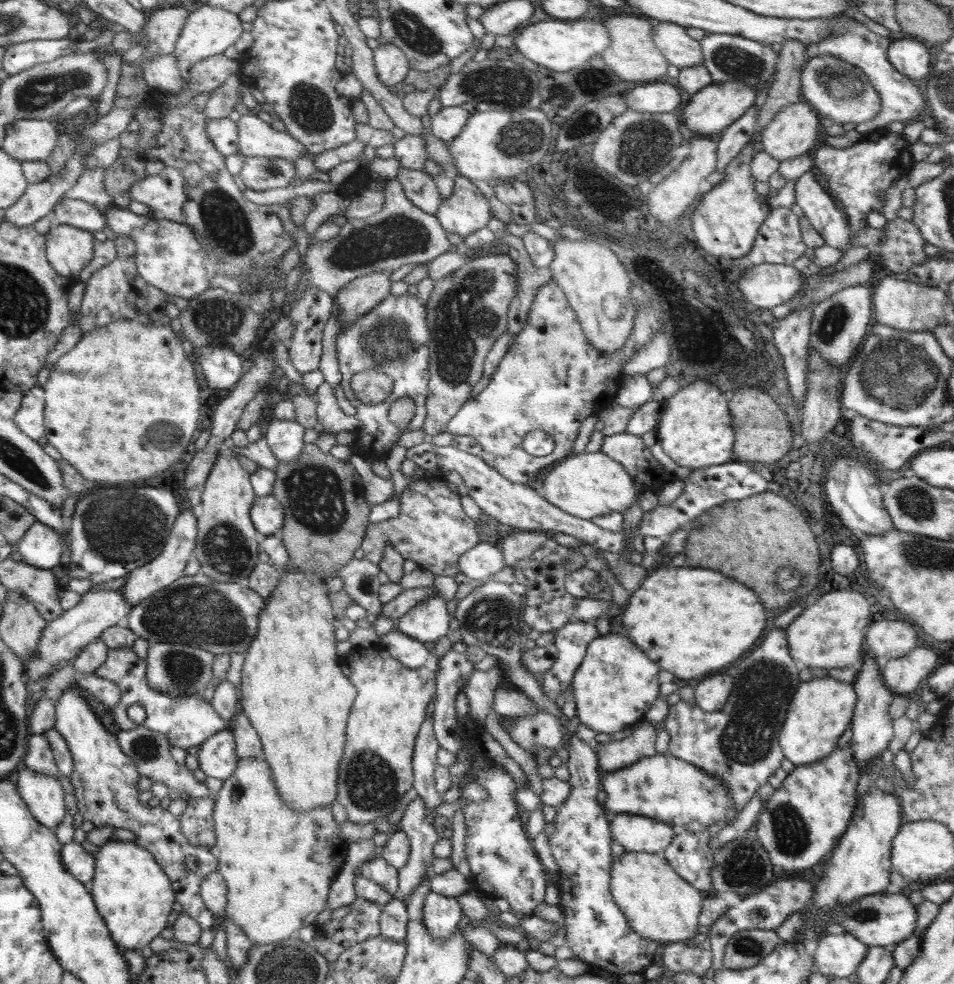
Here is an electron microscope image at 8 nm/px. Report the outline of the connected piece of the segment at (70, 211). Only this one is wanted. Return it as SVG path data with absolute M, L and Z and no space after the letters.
M67 196L66 199L56 203L53 211L54 218L61 225L75 226L91 233L107 226L106 217L99 211L99 208L82 199Z

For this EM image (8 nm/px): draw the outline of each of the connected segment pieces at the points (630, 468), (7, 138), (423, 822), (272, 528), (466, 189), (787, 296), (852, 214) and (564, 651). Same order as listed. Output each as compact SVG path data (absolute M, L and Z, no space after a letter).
M622 432L606 436L599 452L619 462L635 482L642 483L646 488L652 488L654 468L657 468L656 474L670 478L670 473L654 459L642 438L632 434Z
M49 119L13 120L5 126L2 148L18 162L44 162L58 145L59 126Z
M415 798L403 808L399 830L408 835L411 848L406 866L398 869L399 898L402 901L408 900L420 884L429 882L434 876L434 850L441 842L431 820L428 820L423 798Z
M274 496L256 497L254 506L250 508L250 517L260 537L279 535L284 524L283 507L275 500Z
M454 178L453 192L442 198L435 217L442 228L466 238L487 226L491 219L488 200L468 178Z
M762 263L744 272L738 286L750 304L772 309L794 298L801 289L803 276L793 266Z
M878 129L862 135L856 143L845 148L832 145L820 145L812 155L813 170L824 175L830 190L838 196L844 205L844 212L849 222L850 234L856 236L860 228L866 225L869 212L878 211L885 203L885 190L899 178L908 176L915 163L911 157L910 143L901 135L890 133L888 129Z
M574 619L555 631L552 649L557 649L557 657L552 668L539 677L543 692L551 700L570 686L587 646L599 635L597 627L594 622Z

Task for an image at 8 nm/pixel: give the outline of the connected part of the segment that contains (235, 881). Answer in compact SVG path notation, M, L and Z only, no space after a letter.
M264 758L239 759L236 770L223 782L222 788L214 798L213 821L215 824L215 853L218 858L218 873L227 885L227 904L225 907L226 919L234 922L246 933L246 936L256 945L265 945L285 941L290 937L297 937L300 928L313 925L318 914L327 909L327 898L332 881L342 869L347 854L348 843L340 837L340 825L334 821L331 807L316 807L307 811L291 809L280 797L276 788L270 765Z

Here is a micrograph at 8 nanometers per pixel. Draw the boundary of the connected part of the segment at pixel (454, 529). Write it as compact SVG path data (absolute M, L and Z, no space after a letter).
M423 478L410 481L399 496L400 513L390 520L367 524L361 542L364 558L378 565L385 546L391 544L405 559L414 560L434 575L454 577L459 572L460 556L484 538L479 524L465 514L460 498L461 492L448 489L446 482Z

